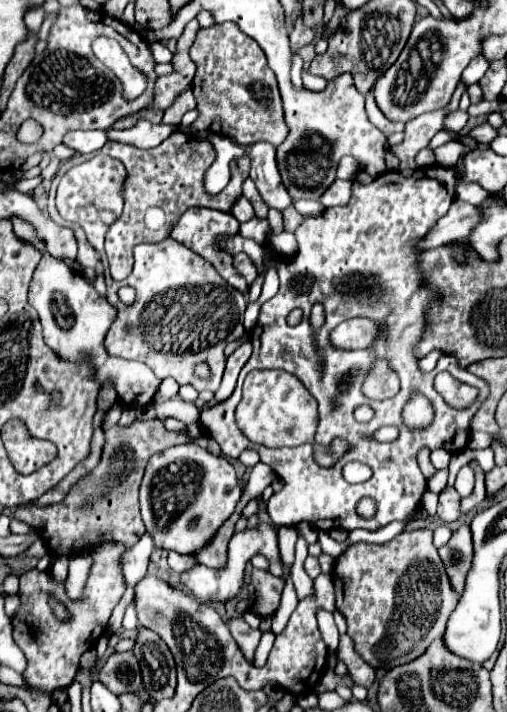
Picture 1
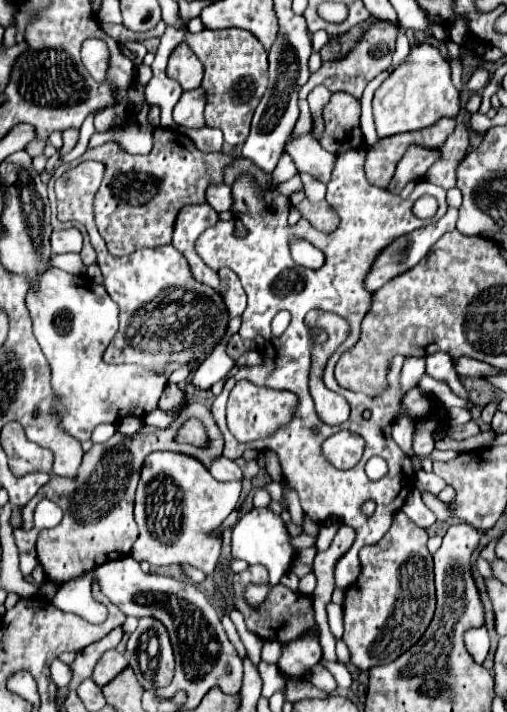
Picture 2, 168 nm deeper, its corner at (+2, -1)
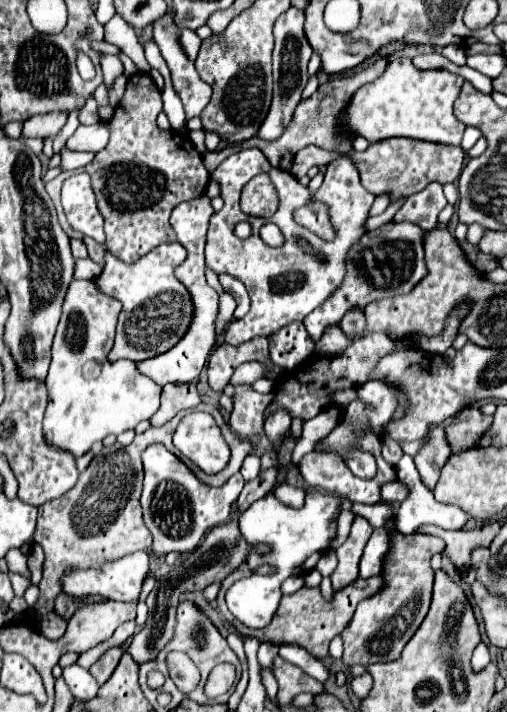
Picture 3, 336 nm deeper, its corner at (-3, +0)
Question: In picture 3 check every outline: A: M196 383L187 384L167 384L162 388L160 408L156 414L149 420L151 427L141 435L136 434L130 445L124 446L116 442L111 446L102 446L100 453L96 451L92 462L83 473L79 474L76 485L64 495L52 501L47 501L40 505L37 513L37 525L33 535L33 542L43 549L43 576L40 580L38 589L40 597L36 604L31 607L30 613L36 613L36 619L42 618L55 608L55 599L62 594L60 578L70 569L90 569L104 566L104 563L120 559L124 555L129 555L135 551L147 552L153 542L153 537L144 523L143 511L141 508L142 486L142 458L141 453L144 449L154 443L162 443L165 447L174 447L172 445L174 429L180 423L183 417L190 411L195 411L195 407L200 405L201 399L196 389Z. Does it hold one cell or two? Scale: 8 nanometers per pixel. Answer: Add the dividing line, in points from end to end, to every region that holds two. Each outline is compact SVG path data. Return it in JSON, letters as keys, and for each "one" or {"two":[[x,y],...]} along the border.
{"A":{"two":[[189,411],[187,409],[181,410],[163,424],[151,426]]}}

